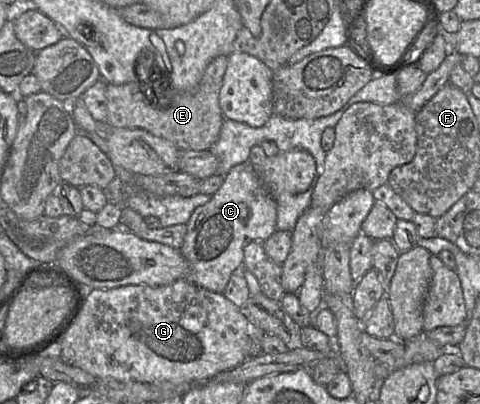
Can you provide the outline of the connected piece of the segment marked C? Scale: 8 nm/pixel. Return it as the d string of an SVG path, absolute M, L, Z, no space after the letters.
M244 162L242 164L234 166L225 176L221 187L217 190L215 194L212 195L210 201L206 204L197 207L192 213L187 225L187 232L184 237L183 245L179 249L183 257L189 263L189 274L186 277L192 283L207 289L215 293L222 293L232 275L232 273L239 267L243 267L244 260L244 247L252 241L264 242L268 239L276 229L276 219L277 219L277 203L276 200L267 192L267 190L262 185L258 175L256 174L252 164L250 162Z

